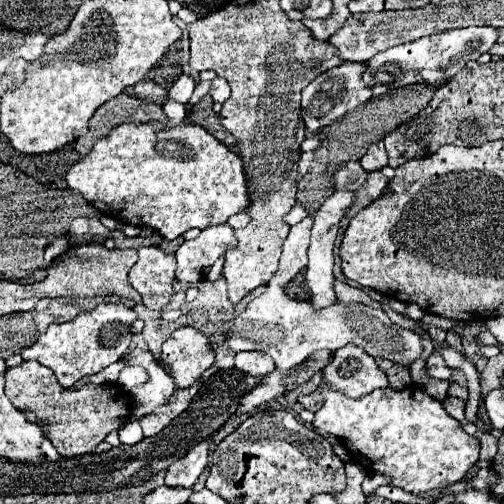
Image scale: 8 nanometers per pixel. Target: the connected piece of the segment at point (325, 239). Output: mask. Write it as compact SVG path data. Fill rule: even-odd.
M335 191L327 201L325 205L315 213L315 225L313 225L313 231L311 231L311 245L309 245L309 265L307 265L307 273L305 273L305 279L307 279L307 285L309 285L309 291L311 291L311 299L309 303L315 307L315 309L323 309L323 307L329 307L337 301L335 297L335 291L333 291L333 241L337 237L337 227L339 227L339 221L341 217L345 215L347 207L353 203L355 195L349 193L349 191Z

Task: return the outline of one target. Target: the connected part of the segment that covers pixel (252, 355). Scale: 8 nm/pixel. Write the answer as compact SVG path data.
M243 351L235 357L235 367L241 373L249 373L251 377L265 377L275 369L273 359L261 351Z

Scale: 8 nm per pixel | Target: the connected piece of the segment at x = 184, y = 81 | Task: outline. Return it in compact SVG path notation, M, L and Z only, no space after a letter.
M181 75L181 77L179 77L179 81L171 87L169 97L173 97L175 101L179 101L179 103L183 103L183 105L187 105L187 101L189 101L189 97L191 97L193 89L195 89L195 81L193 81L193 77L189 77L189 75Z

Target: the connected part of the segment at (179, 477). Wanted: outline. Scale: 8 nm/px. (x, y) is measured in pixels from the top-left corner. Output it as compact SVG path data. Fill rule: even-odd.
M213 435L207 437L207 441L201 441L201 443L193 445L185 457L175 461L167 469L165 485L169 485L169 487L193 487L197 477L203 473L203 469L207 465L207 457L209 457L209 451L211 451L211 441L213 441Z

